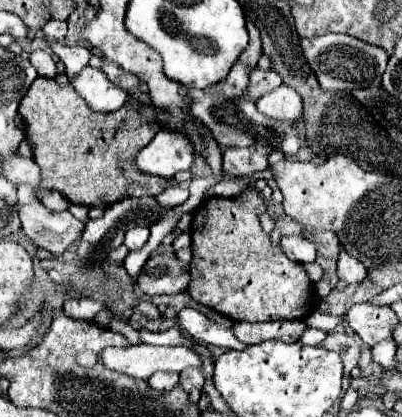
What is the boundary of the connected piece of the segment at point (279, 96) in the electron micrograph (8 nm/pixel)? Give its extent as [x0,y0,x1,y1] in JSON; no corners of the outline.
[257,85,303,121]

